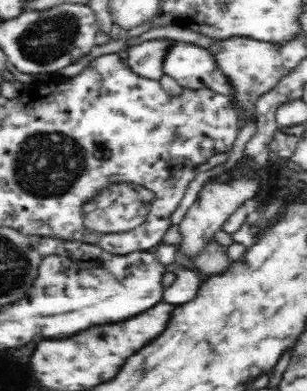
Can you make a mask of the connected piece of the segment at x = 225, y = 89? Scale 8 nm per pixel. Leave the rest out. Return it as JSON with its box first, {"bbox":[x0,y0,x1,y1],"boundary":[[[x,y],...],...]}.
{"bbox":[162,40,234,100],"boundary":[[[169,40],[162,70],[165,75],[176,79],[181,88],[209,88],[232,100],[234,90],[227,78],[217,70],[213,63],[213,54],[207,48]]]}

